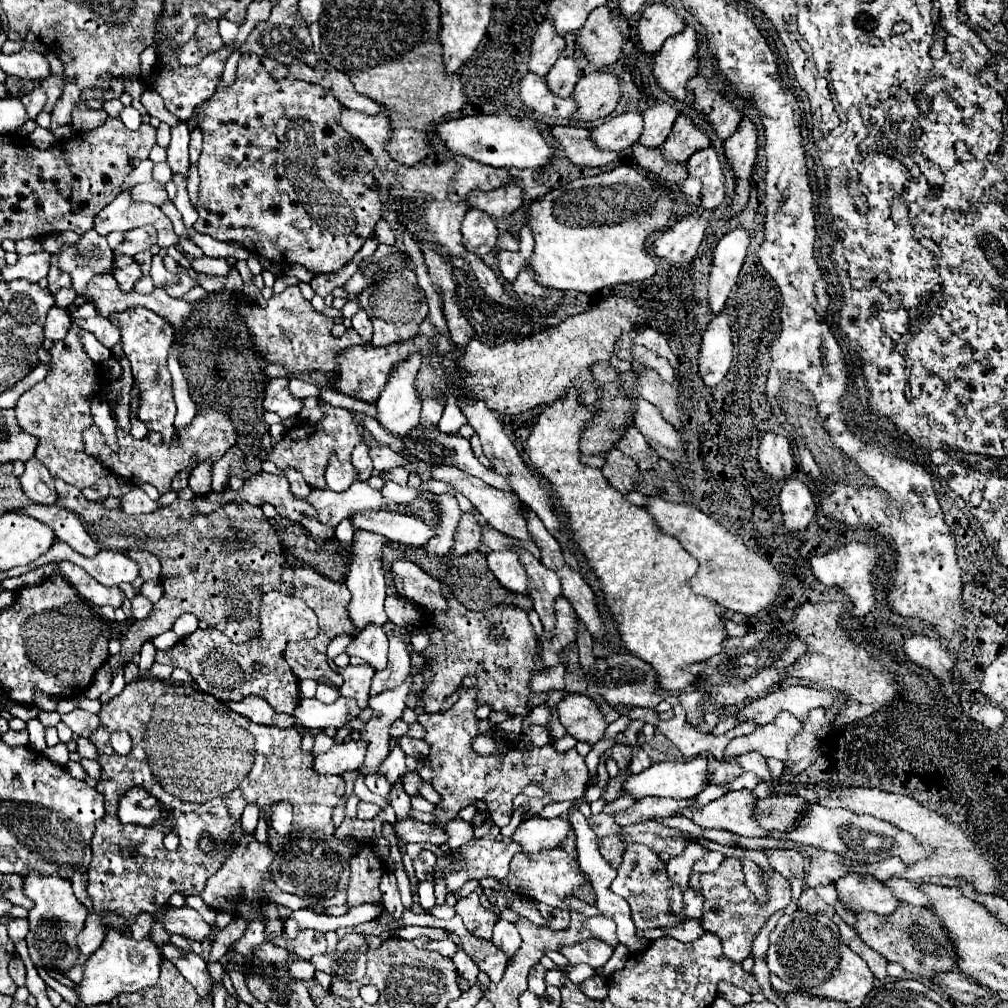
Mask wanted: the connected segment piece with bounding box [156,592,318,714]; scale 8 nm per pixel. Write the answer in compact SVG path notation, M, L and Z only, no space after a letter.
M268 592L260 598L258 622L258 638L252 638L240 646L214 628L198 628L194 634L182 638L174 648L166 652L158 650L156 662L188 670L200 692L206 692L222 702L240 702L248 696L260 696L276 712L292 714L300 702L300 688L298 678L284 660L284 650L288 642L318 636L318 618L302 600L282 592Z

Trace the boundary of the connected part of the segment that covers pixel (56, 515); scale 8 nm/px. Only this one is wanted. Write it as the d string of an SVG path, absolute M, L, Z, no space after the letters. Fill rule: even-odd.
M32 504L32 506L20 508L16 512L28 514L32 518L48 524L54 530L56 538L64 540L78 554L82 554L86 558L92 558L94 554L98 554L98 544L90 538L90 534L84 530L80 518L74 512L70 512L66 508L60 508L56 504L52 504L52 506Z

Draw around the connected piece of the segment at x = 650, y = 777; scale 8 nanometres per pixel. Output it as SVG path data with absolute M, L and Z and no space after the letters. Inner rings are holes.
M696 756L692 760L682 760L682 762L660 762L652 764L648 770L630 776L626 780L626 792L644 798L644 796L664 796L664 798L694 798L698 796L706 786L708 786L708 758Z

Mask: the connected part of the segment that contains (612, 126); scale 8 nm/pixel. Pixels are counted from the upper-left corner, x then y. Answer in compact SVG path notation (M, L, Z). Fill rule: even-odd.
M630 110L596 126L592 130L592 138L598 148L626 150L634 142L638 142L638 134L642 134L642 124L642 112Z

